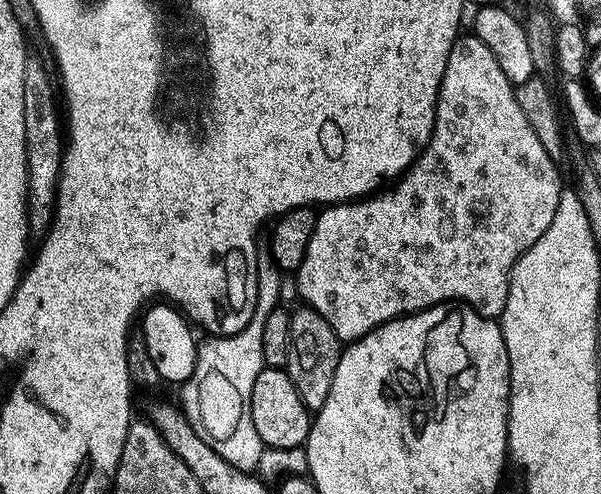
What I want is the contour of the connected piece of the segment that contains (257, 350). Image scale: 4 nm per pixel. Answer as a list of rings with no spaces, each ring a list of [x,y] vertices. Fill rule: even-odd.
[[[270,251],[259,254],[259,293],[257,310],[253,322],[236,336],[221,336],[204,339],[199,346],[197,370],[193,378],[182,385],[183,401],[181,407],[187,419],[199,429],[199,435],[209,447],[242,472],[254,473],[265,451],[261,434],[253,426],[253,386],[265,367],[262,342],[265,339],[266,319],[280,307],[279,291],[283,288],[284,277]]]

